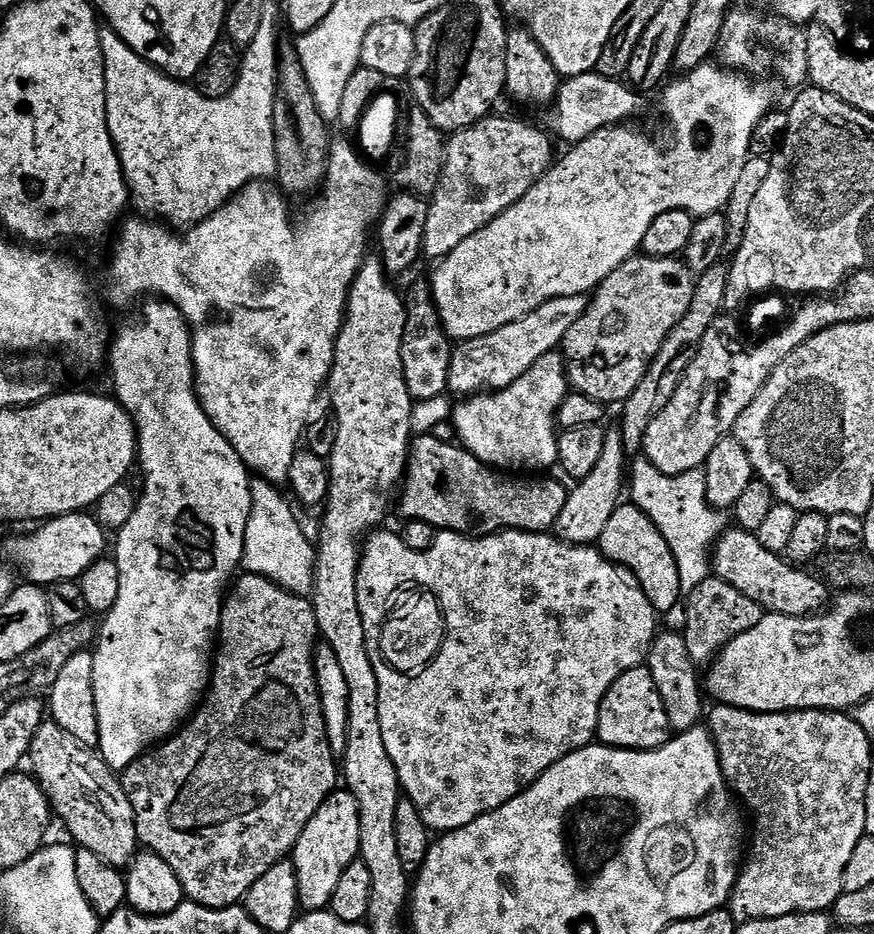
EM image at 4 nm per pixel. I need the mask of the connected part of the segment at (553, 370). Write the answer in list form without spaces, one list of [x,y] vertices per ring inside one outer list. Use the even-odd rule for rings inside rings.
[[[559,351],[546,354],[510,387],[461,399],[460,405],[451,409],[450,424],[456,427],[455,439],[464,451],[489,468],[508,474],[547,473],[544,472],[547,468],[555,469],[558,464],[556,415],[569,391],[563,355]]]

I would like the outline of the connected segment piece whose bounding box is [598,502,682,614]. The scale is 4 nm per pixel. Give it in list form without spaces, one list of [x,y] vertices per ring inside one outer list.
[[[628,502],[621,503],[611,515],[598,546],[605,559],[628,569],[644,589],[646,598],[650,598],[657,613],[671,612],[679,605],[676,604],[679,600],[681,603],[678,562],[674,562],[674,554],[670,546],[666,546],[666,538],[662,538],[652,519],[641,508]]]

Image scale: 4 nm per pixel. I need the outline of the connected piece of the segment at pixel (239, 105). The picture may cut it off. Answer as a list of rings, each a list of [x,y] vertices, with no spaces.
[[[266,22],[262,30],[258,30],[258,38],[254,38],[243,53],[240,77],[234,90],[220,100],[207,100],[191,83],[167,76],[155,64],[141,58],[120,36],[101,35],[100,45],[104,59],[106,118],[110,138],[116,147],[124,179],[128,182],[128,191],[135,203],[137,200],[148,211],[145,213],[177,229],[187,230],[212,216],[248,184],[268,182],[277,175],[274,106],[278,39],[272,22]]]

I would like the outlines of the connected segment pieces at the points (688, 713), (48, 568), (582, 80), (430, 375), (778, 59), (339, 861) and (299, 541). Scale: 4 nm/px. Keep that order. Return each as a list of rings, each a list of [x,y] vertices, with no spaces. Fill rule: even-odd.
[[[661,631],[653,640],[648,658],[646,661],[648,673],[652,675],[652,681],[656,687],[658,698],[662,702],[662,706],[666,710],[666,718],[668,719],[668,727],[673,733],[689,732],[691,728],[701,727],[702,721],[706,716],[706,707],[704,708],[705,693],[702,691],[702,676],[698,673],[698,666],[690,658],[690,650],[686,650],[686,642],[683,635],[679,632]]]
[[[87,511],[53,516],[37,528],[40,529],[33,536],[16,536],[4,544],[4,556],[9,560],[7,563],[17,573],[20,571],[27,583],[51,586],[63,580],[79,581],[80,576],[105,555],[106,529],[96,521],[95,515]]]
[[[595,70],[565,79],[560,86],[560,95],[554,101],[555,135],[568,140],[569,145],[574,145],[598,130],[615,128],[631,121],[628,119],[636,112],[636,100],[632,95],[633,89],[627,83],[610,76],[601,76]]]
[[[427,283],[416,284],[406,292],[406,326],[402,338],[402,374],[406,378],[406,390],[410,390],[413,401],[438,398],[448,392],[450,378],[450,362],[452,361],[453,341],[448,339],[444,326],[440,322],[440,312],[432,300],[432,290]]]
[[[737,7],[735,10],[729,12],[724,23],[724,29],[720,35],[720,47],[718,49],[719,63],[735,73],[773,72],[774,75],[781,76],[788,84],[807,85],[809,83],[807,31],[801,25],[783,20],[781,16],[775,14],[763,16],[760,12],[747,12],[746,9],[739,8]]]
[[[337,790],[318,806],[314,818],[298,838],[290,859],[298,874],[300,907],[304,912],[323,912],[334,898],[342,874],[360,855],[360,807],[352,793]]]
[[[267,482],[257,483],[253,487],[252,513],[246,526],[242,568],[245,573],[272,580],[285,592],[307,597],[316,580],[316,548],[313,541],[311,544],[307,534],[300,529],[300,524],[288,505],[289,497],[284,497],[280,492],[283,491],[279,487]]]

